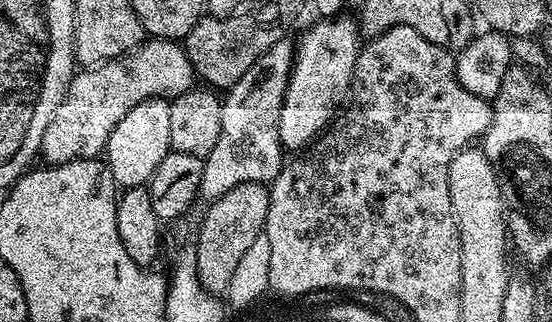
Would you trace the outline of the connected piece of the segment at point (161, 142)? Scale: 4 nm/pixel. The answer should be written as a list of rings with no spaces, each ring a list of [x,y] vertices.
[[[167,99],[138,102],[108,139],[106,163],[121,189],[138,188],[147,185],[148,180],[158,170],[158,162],[166,158],[170,151],[170,103]]]

